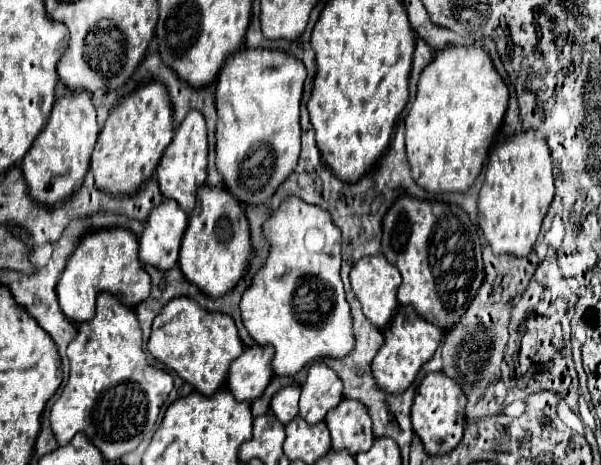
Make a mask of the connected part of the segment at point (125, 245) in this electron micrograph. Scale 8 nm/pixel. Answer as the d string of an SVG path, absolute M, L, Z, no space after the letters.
M120 227L84 235L76 251L70 255L56 291L62 313L74 323L84 323L94 317L96 297L102 291L110 291L128 307L136 307L142 303L142 299L146 299L146 295L150 295L150 275L144 271L138 259L138 237Z

